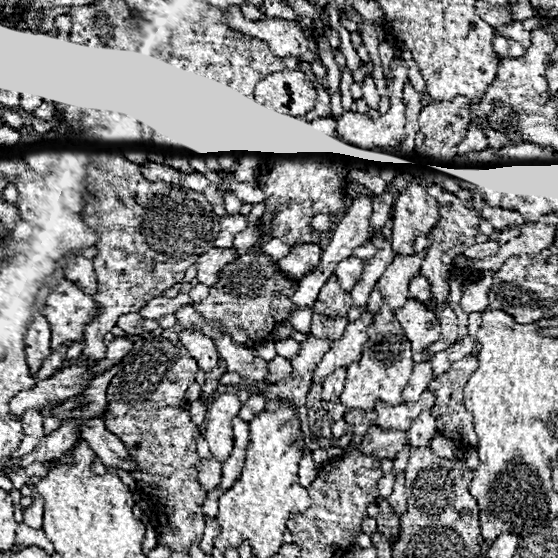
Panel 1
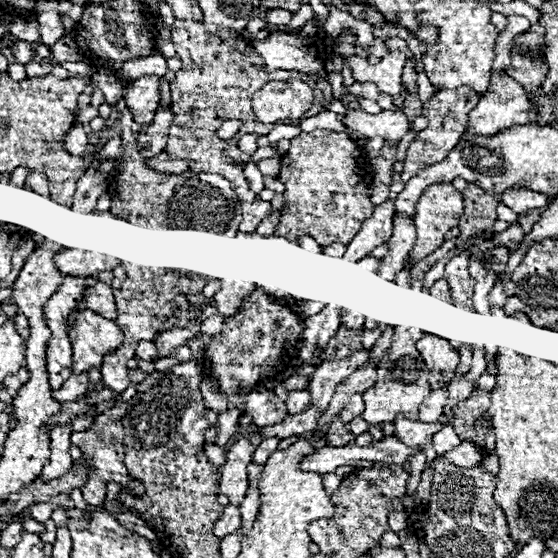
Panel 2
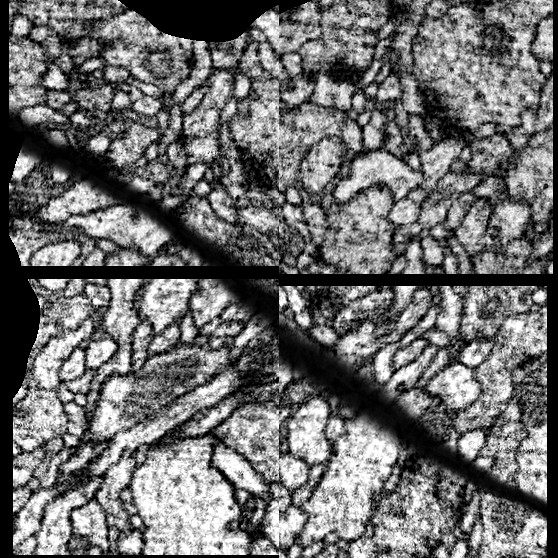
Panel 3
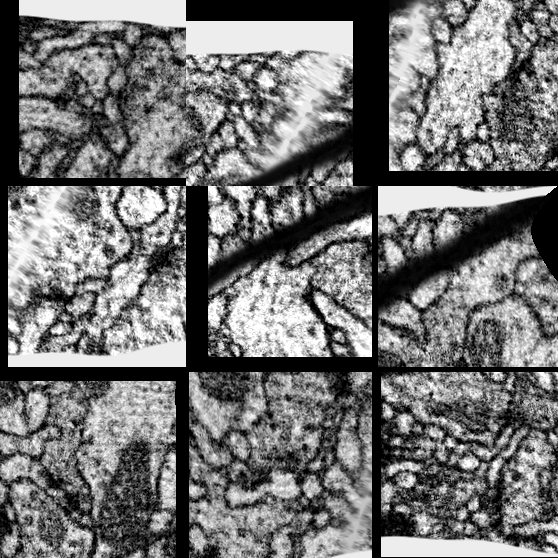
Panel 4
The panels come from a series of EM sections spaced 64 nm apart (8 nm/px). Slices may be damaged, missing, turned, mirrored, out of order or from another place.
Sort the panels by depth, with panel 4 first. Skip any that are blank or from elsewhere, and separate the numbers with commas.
4, 3, 1, 2

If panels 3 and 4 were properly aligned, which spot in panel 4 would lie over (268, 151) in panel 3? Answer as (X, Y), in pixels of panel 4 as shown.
(214, 545)

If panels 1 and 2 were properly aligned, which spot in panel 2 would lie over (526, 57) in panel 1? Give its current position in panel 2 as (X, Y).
(530, 32)

